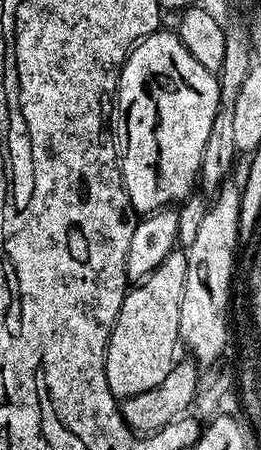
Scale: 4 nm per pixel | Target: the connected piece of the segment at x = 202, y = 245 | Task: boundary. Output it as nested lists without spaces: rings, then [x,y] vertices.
[[[226,181],[220,187],[213,201],[208,205],[201,229],[191,246],[186,247],[187,275],[185,276],[185,300],[181,300],[181,328],[179,336],[184,347],[189,349],[190,357],[194,358],[200,367],[211,366],[223,354],[227,346],[227,309],[231,306],[231,277],[235,274],[235,249],[241,246],[239,238],[239,201],[240,187]]]

